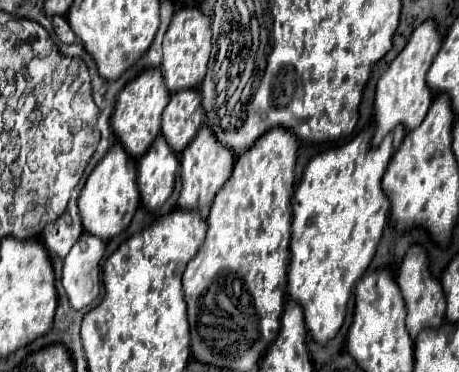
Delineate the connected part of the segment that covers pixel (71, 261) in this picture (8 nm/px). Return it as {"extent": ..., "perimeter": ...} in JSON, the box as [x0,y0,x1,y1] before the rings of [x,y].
{"extent":[63,231,105,309],"perimeter":[[[85,231],[65,257],[63,287],[67,291],[69,303],[75,309],[83,309],[97,299],[101,291],[99,273],[103,253],[105,243],[99,237]]]}

